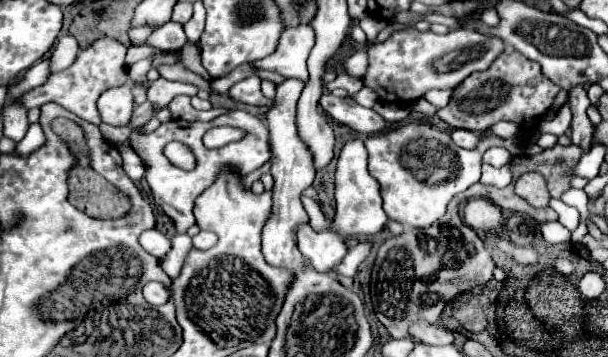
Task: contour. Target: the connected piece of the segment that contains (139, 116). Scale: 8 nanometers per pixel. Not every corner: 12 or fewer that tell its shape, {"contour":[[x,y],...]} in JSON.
{"contour":[[150,101],[136,105],[130,127],[142,127],[154,117]]}

